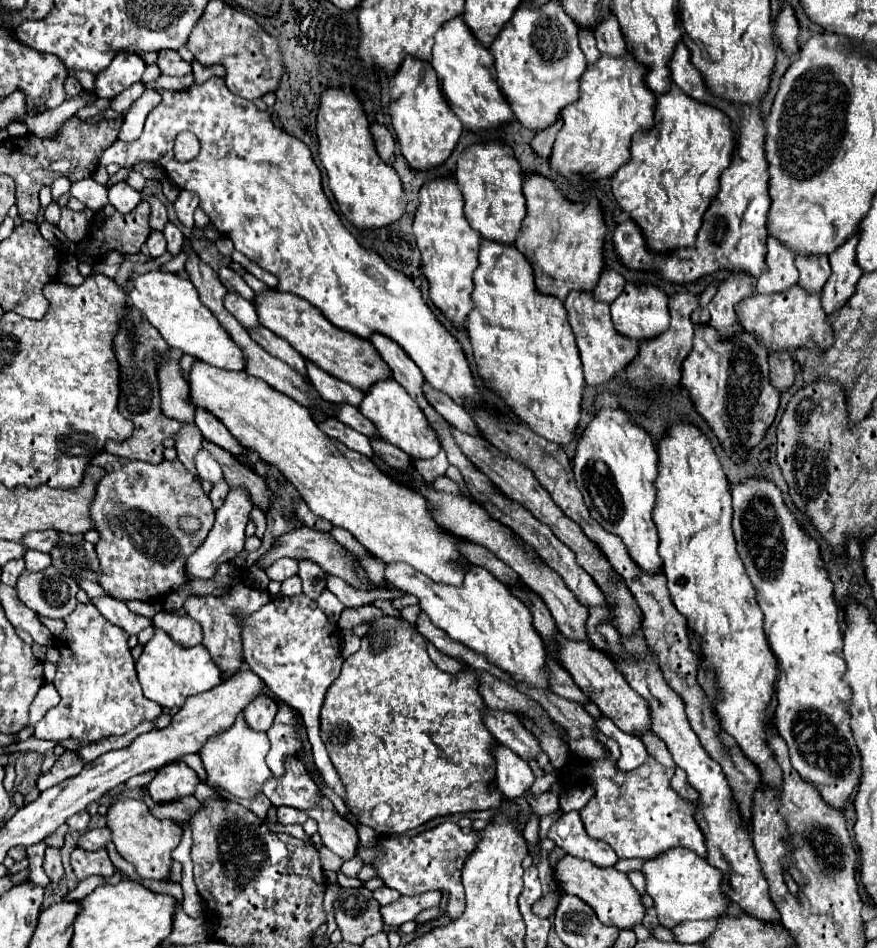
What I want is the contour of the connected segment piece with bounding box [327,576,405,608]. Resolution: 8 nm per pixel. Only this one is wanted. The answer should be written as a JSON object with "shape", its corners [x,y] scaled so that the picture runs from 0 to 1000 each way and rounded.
{"shape":[[[373,608],[373,620],[389,633],[389,637],[393,641],[407,641],[407,639],[423,637],[425,633],[437,633],[437,631],[439,633],[448,633],[448,631],[462,629],[462,624],[455,622],[455,620],[441,620],[441,624],[437,624],[437,620],[421,622],[421,624],[405,622],[405,620],[400,620],[396,614],[391,614],[384,608]]]}

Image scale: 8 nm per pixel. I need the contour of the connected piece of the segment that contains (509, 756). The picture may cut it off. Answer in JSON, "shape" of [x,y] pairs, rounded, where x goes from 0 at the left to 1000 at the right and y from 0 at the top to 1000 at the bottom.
{"shape":[[[569,785],[564,791],[567,795],[567,829],[574,835],[578,844],[590,844],[601,838],[601,833],[610,825],[610,816],[603,810],[603,806],[590,795],[585,795],[580,789]]]}

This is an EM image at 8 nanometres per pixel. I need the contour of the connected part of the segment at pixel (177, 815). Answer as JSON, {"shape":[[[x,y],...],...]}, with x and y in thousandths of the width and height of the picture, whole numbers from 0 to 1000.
{"shape":[[[165,833],[165,848],[172,850],[172,859],[184,863],[184,865],[197,865],[197,867],[213,867],[218,865],[227,854],[229,854],[229,846],[220,840],[220,842],[206,842],[206,846],[193,846],[193,850],[174,850],[170,846],[170,838]]]}

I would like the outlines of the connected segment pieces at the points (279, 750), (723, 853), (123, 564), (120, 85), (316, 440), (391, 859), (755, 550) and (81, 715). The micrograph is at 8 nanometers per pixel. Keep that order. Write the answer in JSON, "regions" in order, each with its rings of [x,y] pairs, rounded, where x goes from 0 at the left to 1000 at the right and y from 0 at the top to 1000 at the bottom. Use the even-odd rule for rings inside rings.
{"regions":[[[[318,741],[318,751],[314,755],[311,766],[304,770],[304,776],[309,783],[304,808],[309,810],[311,819],[320,821],[325,816],[325,806],[332,800],[341,800],[348,793],[348,787],[352,785],[350,778],[345,778],[341,772],[339,751],[325,741]]],[[[726,669],[724,673],[710,673],[710,681],[715,686],[719,686],[722,692],[729,694],[726,700],[715,700],[715,698],[706,698],[704,696],[704,705],[713,711],[715,719],[722,722],[722,728],[731,730],[733,736],[740,741],[740,749],[742,749],[742,759],[745,759],[745,772],[761,785],[763,793],[767,795],[767,802],[774,810],[779,810],[783,814],[783,823],[786,827],[797,835],[797,844],[799,850],[792,859],[802,880],[804,880],[804,888],[808,892],[808,905],[806,909],[815,916],[820,916],[827,924],[827,941],[829,947],[834,947],[834,951],[843,954],[852,964],[868,968],[872,973],[888,973],[888,964],[879,951],[877,945],[877,937],[875,937],[875,928],[868,922],[868,914],[863,909],[861,897],[859,897],[859,888],[852,880],[852,876],[847,876],[843,871],[843,861],[834,850],[834,829],[822,812],[822,808],[804,793],[804,789],[799,787],[795,774],[790,772],[783,753],[781,753],[781,741],[779,736],[758,719],[756,711],[751,709],[751,703],[747,700],[747,696],[742,694],[738,681],[735,681],[735,673],[733,669]]],[[[115,477],[111,479],[111,483],[106,483],[106,489],[117,492],[122,496],[122,502],[111,511],[111,525],[106,527],[104,534],[104,546],[115,565],[113,574],[108,576],[117,599],[117,608],[113,610],[113,616],[122,622],[127,631],[140,635],[145,633],[181,635],[184,629],[190,629],[193,624],[209,620],[216,614],[216,605],[211,601],[213,589],[234,572],[245,549],[245,538],[238,530],[238,523],[229,517],[229,506],[216,500],[204,485],[197,487],[186,485],[184,489],[170,489],[170,487],[156,487],[145,483],[131,483],[124,477]],[[206,544],[227,546],[229,557],[220,563],[209,561],[202,549]]],[[[133,57],[133,61],[115,78],[108,80],[108,99],[113,103],[131,103],[149,89],[158,86],[163,82],[165,72],[168,68],[158,57]]],[[[222,382],[218,397],[216,397],[216,407],[218,407],[218,424],[222,428],[229,428],[238,435],[243,435],[259,451],[261,456],[273,462],[275,470],[288,473],[298,479],[298,485],[304,489],[314,489],[330,508],[334,508],[341,515],[341,521],[359,540],[361,544],[375,549],[380,555],[398,559],[425,586],[434,589],[439,595],[444,593],[462,593],[471,597],[473,601],[482,603],[491,612],[501,616],[512,616],[512,618],[526,618],[530,605],[539,597],[528,584],[526,576],[532,572],[523,568],[521,563],[512,561],[505,557],[496,546],[494,538],[489,536],[489,527],[466,513],[457,511],[450,502],[444,502],[434,498],[423,483],[407,479],[405,475],[398,475],[382,462],[375,462],[373,458],[366,458],[364,449],[357,445],[352,432],[336,424],[334,420],[320,416],[318,411],[309,409],[304,403],[284,397],[282,392],[261,392],[252,390],[245,386],[238,386],[234,382]]],[[[505,867],[498,873],[491,873],[487,878],[480,878],[475,882],[441,882],[439,884],[439,905],[430,907],[430,922],[432,926],[439,928],[439,935],[450,937],[457,943],[480,943],[487,939],[510,939],[512,941],[512,956],[510,956],[510,964],[514,968],[521,968],[521,964],[526,964],[526,960],[530,958],[530,945],[528,945],[528,935],[523,930],[526,924],[526,916],[528,916],[528,907],[542,897],[542,892],[548,888],[548,880],[544,880],[544,876],[537,876],[535,880],[530,880],[521,869],[517,867]]],[[[852,504],[838,513],[834,513],[834,521],[836,521],[836,563],[838,563],[838,570],[840,570],[840,582],[847,591],[847,597],[861,618],[861,624],[863,624],[863,635],[868,639],[868,646],[872,650],[872,671],[875,671],[875,677],[881,686],[881,690],[886,692],[886,698],[888,698],[888,717],[886,717],[886,738],[888,738],[888,745],[884,749],[884,764],[886,764],[886,770],[888,774],[893,776],[893,781],[897,783],[900,787],[900,797],[902,797],[902,806],[904,810],[911,814],[911,819],[925,827],[929,827],[936,835],[936,840],[941,840],[941,844],[945,848],[950,848],[950,852],[961,852],[964,850],[964,844],[970,840],[973,831],[979,827],[979,821],[982,821],[982,797],[979,797],[979,791],[975,789],[975,781],[973,781],[973,774],[970,774],[970,766],[968,766],[968,743],[970,743],[970,726],[968,722],[964,719],[964,694],[961,694],[961,673],[959,673],[959,665],[957,665],[957,639],[952,635],[952,629],[950,629],[950,616],[945,612],[945,605],[941,601],[941,595],[938,595],[938,589],[936,589],[936,580],[934,580],[934,574],[918,561],[916,553],[906,546],[906,542],[897,536],[895,527],[893,527],[893,521],[891,517],[884,513],[881,506],[877,504]]],[[[88,637],[83,648],[74,652],[74,665],[63,673],[72,696],[65,703],[60,722],[70,741],[40,764],[40,776],[44,781],[70,785],[83,778],[90,787],[101,787],[122,776],[140,776],[161,762],[177,762],[179,755],[184,755],[186,747],[165,736],[161,728],[154,705],[156,698],[145,675],[147,669],[120,654],[106,637]]]]}

